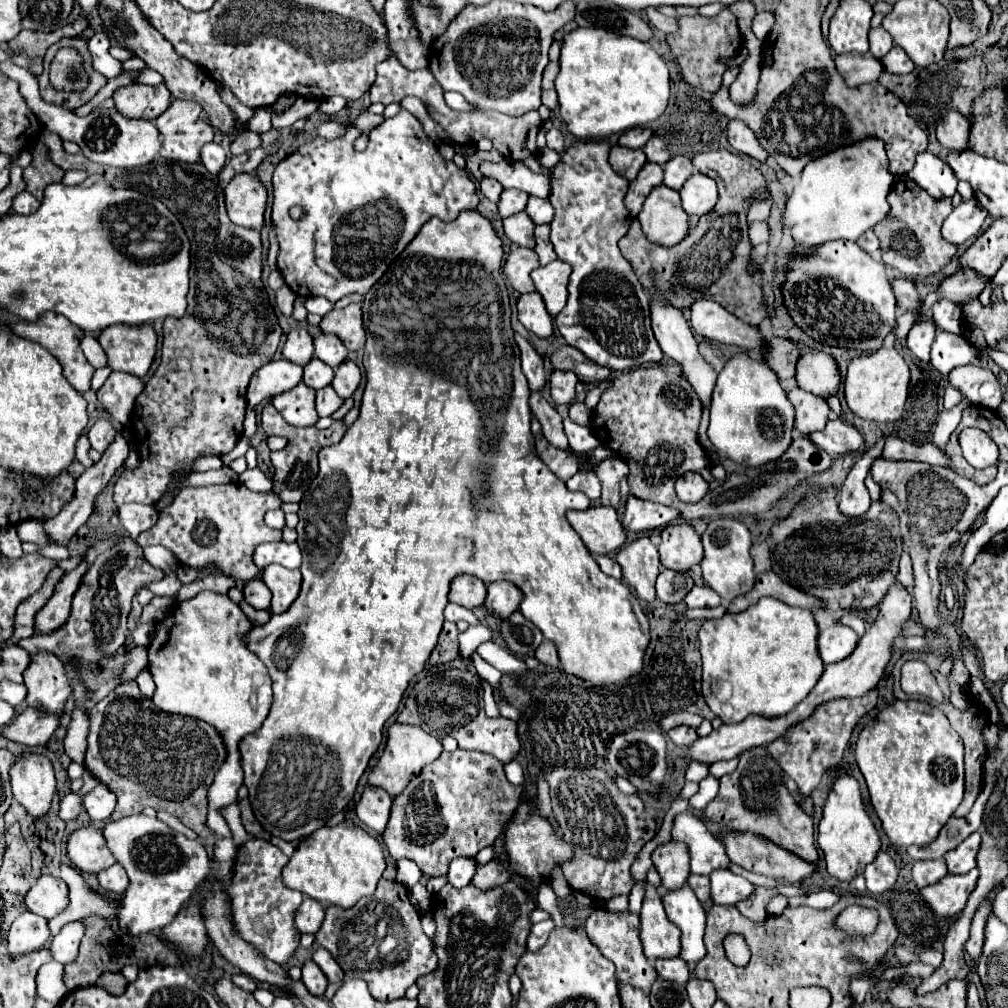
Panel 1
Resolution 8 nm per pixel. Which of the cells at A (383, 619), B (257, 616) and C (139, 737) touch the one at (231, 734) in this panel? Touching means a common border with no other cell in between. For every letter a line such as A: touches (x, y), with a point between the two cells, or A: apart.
A: touches (270, 705)
B: touches (244, 614)
C: touches (221, 764)

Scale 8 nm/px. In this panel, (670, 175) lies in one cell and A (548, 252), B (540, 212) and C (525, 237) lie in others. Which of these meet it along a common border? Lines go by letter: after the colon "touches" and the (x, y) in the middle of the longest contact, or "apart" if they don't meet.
A: apart
B: apart
C: apart

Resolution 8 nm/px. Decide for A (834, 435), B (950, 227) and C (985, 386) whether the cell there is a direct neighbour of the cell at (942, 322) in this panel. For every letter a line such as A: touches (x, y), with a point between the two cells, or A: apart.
A: apart
B: apart
C: apart

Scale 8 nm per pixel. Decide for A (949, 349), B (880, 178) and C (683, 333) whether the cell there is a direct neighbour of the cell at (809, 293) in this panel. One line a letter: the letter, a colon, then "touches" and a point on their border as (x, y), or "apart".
A: apart
B: touches (834, 240)
C: apart

